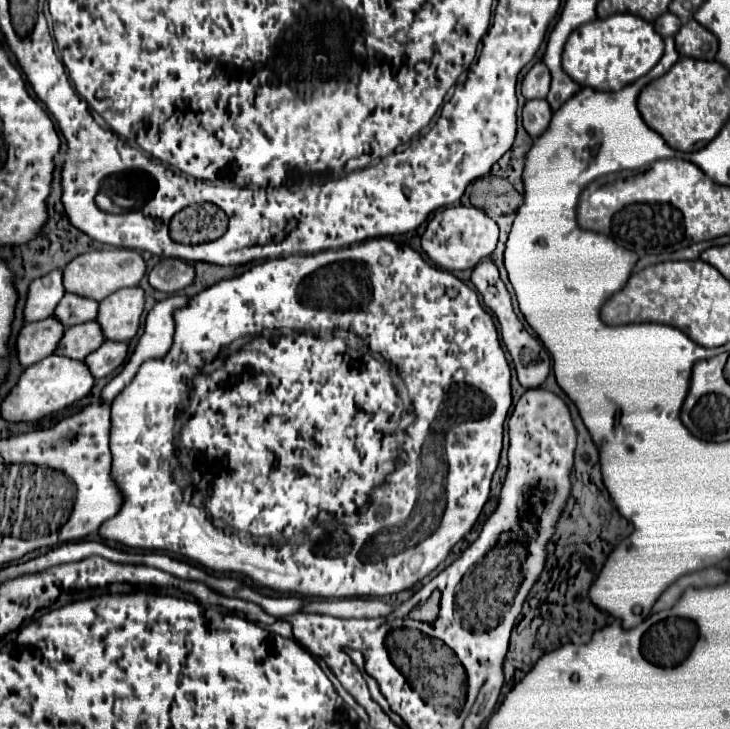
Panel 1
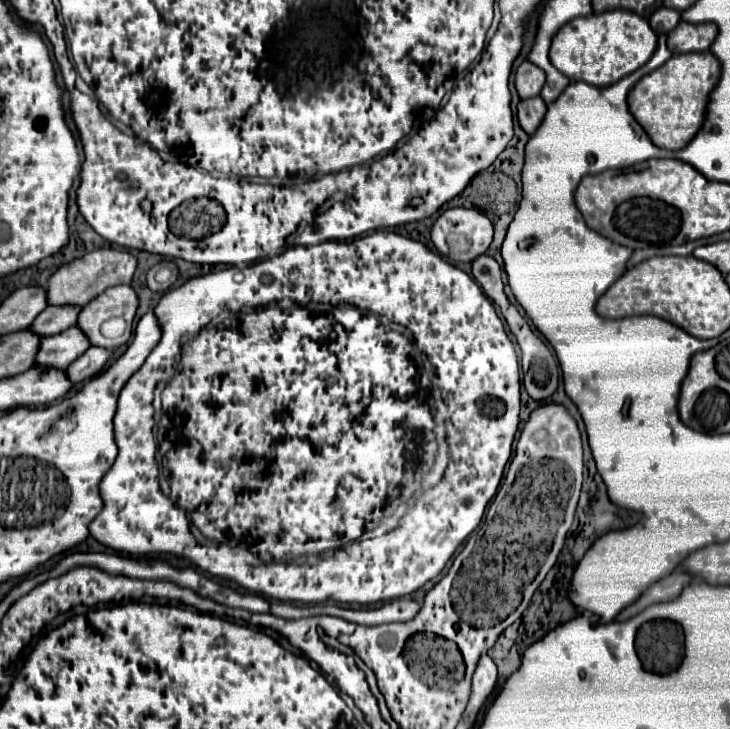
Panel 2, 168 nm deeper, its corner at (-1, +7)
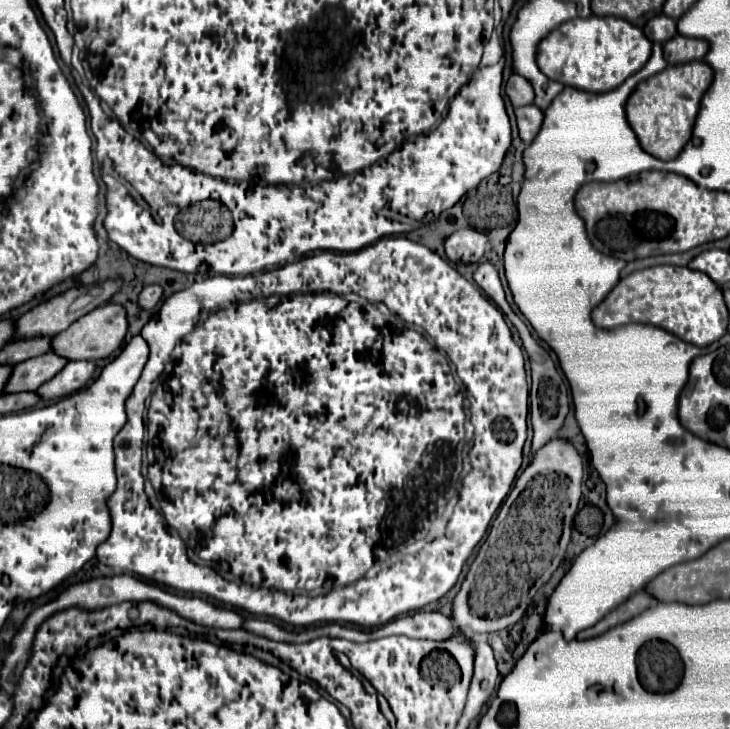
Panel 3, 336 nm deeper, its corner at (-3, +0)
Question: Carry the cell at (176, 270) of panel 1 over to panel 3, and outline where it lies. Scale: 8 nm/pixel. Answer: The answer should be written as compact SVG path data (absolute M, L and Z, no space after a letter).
M146 286L142 292L140 292L140 296L138 296L138 304L140 304L140 308L144 308L144 310L152 310L156 304L158 304L158 300L160 300L160 296L162 296L162 288L160 286Z

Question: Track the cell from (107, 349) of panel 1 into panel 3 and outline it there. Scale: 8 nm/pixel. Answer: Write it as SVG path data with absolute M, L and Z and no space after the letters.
M68 362L52 380L36 390L42 400L58 400L80 390L94 374L94 362Z

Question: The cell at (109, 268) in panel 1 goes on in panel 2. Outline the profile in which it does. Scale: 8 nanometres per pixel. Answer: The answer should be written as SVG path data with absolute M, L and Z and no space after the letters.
M110 247L90 251L84 257L72 259L70 263L62 265L48 279L48 303L52 303L52 305L76 303L76 305L84 307L94 297L98 297L104 289L108 289L112 285L120 285L120 283L130 283L134 271L136 271L136 265L138 265L138 257L132 255L130 251L110 249Z

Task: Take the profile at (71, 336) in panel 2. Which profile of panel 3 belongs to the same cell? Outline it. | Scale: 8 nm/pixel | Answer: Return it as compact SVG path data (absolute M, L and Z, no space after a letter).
M46 352L24 364L16 364L12 368L12 376L8 378L4 392L34 392L38 390L48 378L56 376L68 362L54 352Z

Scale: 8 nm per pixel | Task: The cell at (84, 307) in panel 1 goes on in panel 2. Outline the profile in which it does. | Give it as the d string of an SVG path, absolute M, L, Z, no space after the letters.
M48 305L38 315L38 319L34 319L30 329L42 333L42 337L60 333L78 321L80 309L82 309L80 305Z

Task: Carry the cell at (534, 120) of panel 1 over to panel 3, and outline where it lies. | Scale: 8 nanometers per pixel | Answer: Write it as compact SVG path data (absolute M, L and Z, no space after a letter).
M534 104L530 106L522 106L522 108L516 108L516 122L518 122L518 132L520 132L520 138L524 144L530 144L534 140L534 136L538 134L540 130L540 124L542 124L542 110L536 108Z

